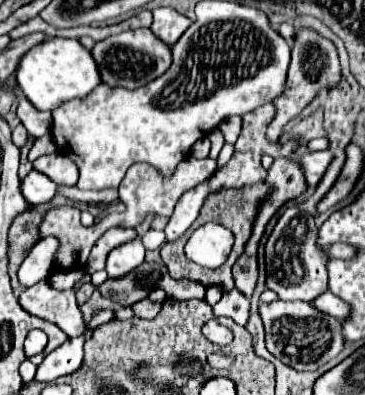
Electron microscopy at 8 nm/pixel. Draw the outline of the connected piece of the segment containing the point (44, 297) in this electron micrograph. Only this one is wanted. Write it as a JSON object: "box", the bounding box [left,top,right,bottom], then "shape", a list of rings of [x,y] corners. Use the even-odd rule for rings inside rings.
{"box":[20,276,96,336],"shape":[[[48,276],[20,294],[20,306],[26,312],[56,324],[68,336],[82,336],[86,322],[78,304],[84,304],[94,290],[96,288],[92,284],[82,284],[76,294],[74,290],[60,292],[50,286],[50,276]],[[76,298],[78,298],[78,304],[76,304]]]}

